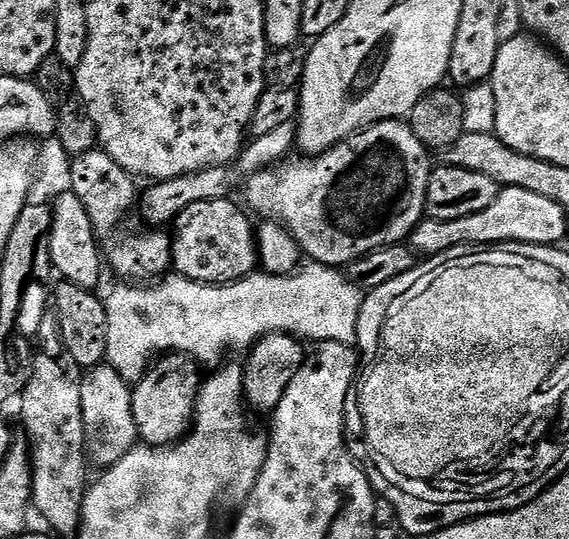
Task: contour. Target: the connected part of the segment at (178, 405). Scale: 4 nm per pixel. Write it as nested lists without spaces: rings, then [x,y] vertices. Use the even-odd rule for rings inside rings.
[[[164,355],[144,374],[143,379],[135,382],[132,389],[132,410],[139,440],[148,447],[167,447],[177,444],[188,436],[194,425],[196,399],[202,384],[201,370],[195,361],[183,355]]]

